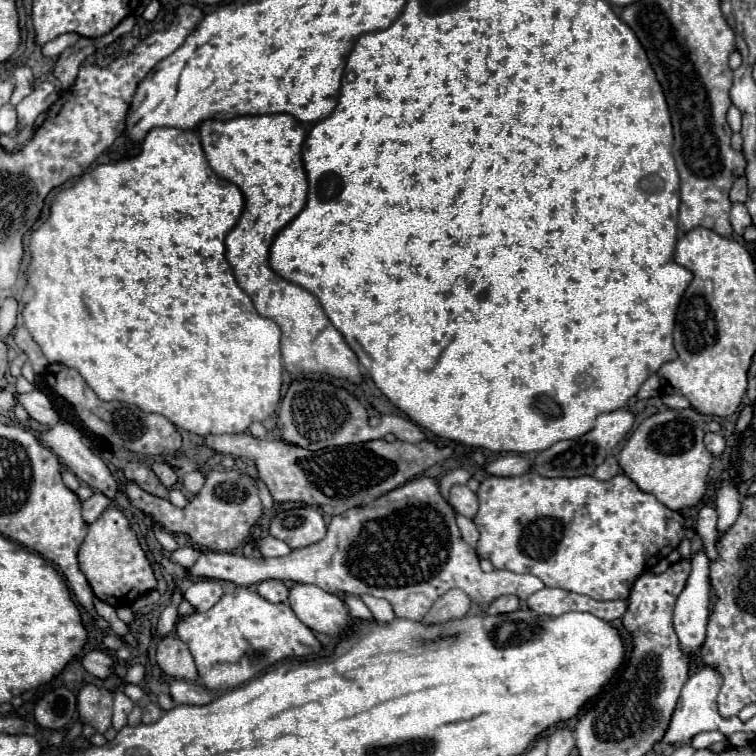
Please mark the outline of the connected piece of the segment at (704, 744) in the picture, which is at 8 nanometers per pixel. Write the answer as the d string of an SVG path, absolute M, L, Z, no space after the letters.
M701 732L691 740L691 746L693 748L709 748L715 742L723 742L723 740L727 740L727 738L721 732Z

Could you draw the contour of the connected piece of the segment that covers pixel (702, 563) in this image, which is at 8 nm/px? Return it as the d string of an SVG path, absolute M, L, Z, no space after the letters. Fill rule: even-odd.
M697 552L691 560L691 574L677 598L673 626L679 638L679 648L685 654L699 652L705 640L709 618L709 558Z

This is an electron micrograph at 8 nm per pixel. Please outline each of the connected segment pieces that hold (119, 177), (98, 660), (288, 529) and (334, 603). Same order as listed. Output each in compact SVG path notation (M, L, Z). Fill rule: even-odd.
M153 128L141 144L137 156L123 158L97 166L89 174L83 174L71 188L61 190L51 206L51 216L45 224L31 232L31 264L27 268L27 282L35 290L35 296L23 308L23 320L33 340L41 346L49 362L59 362L81 372L83 380L101 400L121 400L169 418L177 428L193 432L197 436L209 434L241 434L253 422L263 422L273 416L281 404L283 388L283 364L281 364L281 328L257 314L251 298L237 286L233 268L225 258L225 236L235 228L245 208L243 192L229 180L223 180L209 166L199 134L177 128Z
M91 650L89 654L85 654L85 658L83 658L83 668L85 668L89 674L101 678L101 680L115 674L115 672L113 672L113 660L111 660L105 652L99 652L99 650Z
M313 506L289 508L271 520L269 534L287 542L291 548L303 548L319 542L325 536L325 520Z
M295 584L289 592L289 606L305 626L329 636L347 632L353 620L347 604L339 596L313 584Z

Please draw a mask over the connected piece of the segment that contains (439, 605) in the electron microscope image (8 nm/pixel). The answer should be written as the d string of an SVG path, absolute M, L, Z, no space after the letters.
M459 588L449 590L445 596L441 596L433 608L427 612L427 616L423 618L423 624L443 624L455 618L463 618L467 614L471 606L471 600L467 598L465 592L461 592Z

